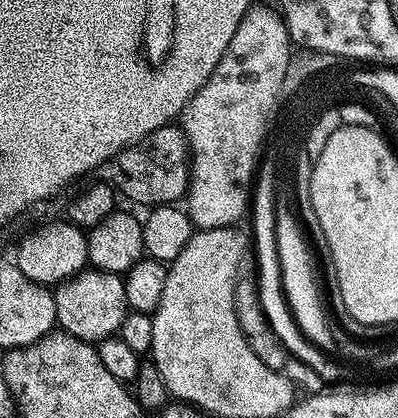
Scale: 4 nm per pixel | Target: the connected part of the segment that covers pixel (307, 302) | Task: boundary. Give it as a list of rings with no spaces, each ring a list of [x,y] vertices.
[[[278,207],[275,210],[277,251],[282,273],[282,287],[288,307],[302,334],[314,345],[326,353],[335,352],[333,350],[337,347],[338,351],[345,356],[341,356],[342,358],[360,363],[359,361],[365,360],[368,356],[371,357],[373,351],[365,346],[367,344],[344,333],[338,334],[336,343],[336,330],[320,301],[318,277],[315,274],[312,255],[309,254],[308,238],[301,235],[298,216],[294,213],[294,209],[295,207]]]

